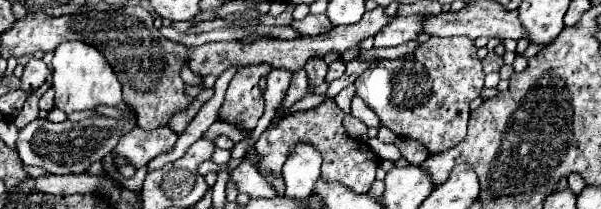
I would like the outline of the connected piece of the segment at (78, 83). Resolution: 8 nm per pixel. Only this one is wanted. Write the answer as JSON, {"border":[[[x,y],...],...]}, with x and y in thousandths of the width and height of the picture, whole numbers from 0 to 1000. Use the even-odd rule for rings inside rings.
{"border":[[[108,201],[98,211],[88,249],[88,431],[92,431],[92,507],[105,536],[131,536],[131,526],[158,526],[161,507],[195,517],[205,488],[201,402],[181,316],[181,297],[148,211],[138,201]]]}

